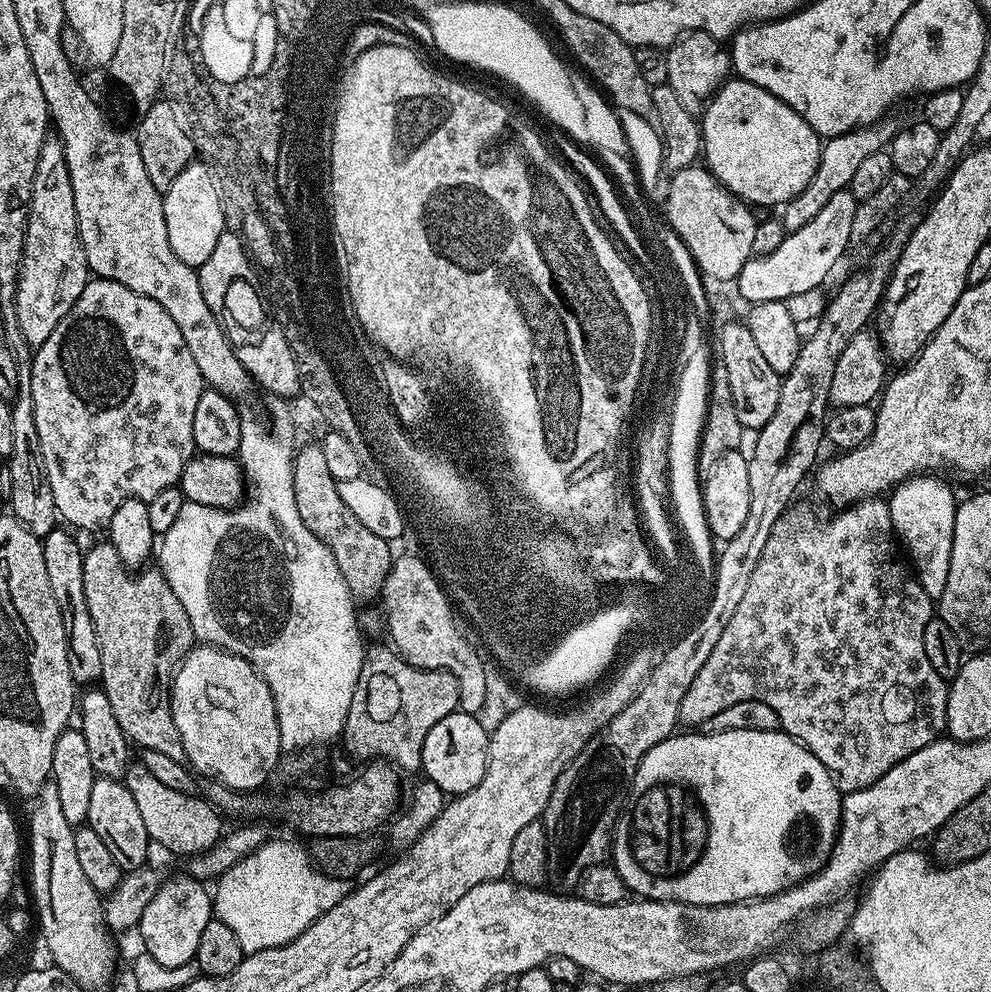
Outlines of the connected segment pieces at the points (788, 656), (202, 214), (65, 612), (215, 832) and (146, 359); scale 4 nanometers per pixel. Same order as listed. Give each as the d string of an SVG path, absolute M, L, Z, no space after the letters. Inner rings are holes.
M864 498L853 503L850 508L837 511L830 526L819 534L797 534L792 527L773 529L776 536L769 536L772 544L765 544L768 552L761 552L761 557L758 558L753 574L749 578L746 592L737 602L734 612L730 614L730 620L722 631L722 636L715 643L714 650L711 650L710 656L702 663L698 674L694 674L690 688L682 698L678 720L681 725L689 724L692 727L689 729L696 730L702 722L710 722L714 714L726 710L726 706L734 706L734 702L766 702L780 719L780 728L815 754L818 762L826 766L841 793L857 792L882 778L886 770L890 770L910 754L922 750L927 744L932 744L945 731L948 719L948 684L940 677L938 670L930 666L930 658L926 658L924 645L926 626L934 618L934 600L926 594L913 569L900 561L900 556L896 553L898 540L894 535L892 516L888 513L887 503L883 499Z
M193 162L174 180L174 186L163 193L164 217L166 218L166 234L170 238L170 246L182 262L194 269L200 269L210 258L218 238L225 232L224 205L220 199L220 189L204 162Z
M57 526L50 535L43 537L44 557L46 558L46 574L50 577L50 594L54 594L54 602L58 602L58 610L62 614L62 622L68 635L68 661L70 674L77 685L96 686L100 684L102 674L102 654L98 654L98 638L94 630L94 622L90 618L90 610L86 606L86 594L82 574L84 573L84 552L80 544L71 536L71 531Z
M133 762L128 765L128 773L124 775L122 783L130 790L134 803L142 813L142 823L148 831L149 841L161 844L168 852L177 852L185 858L193 858L210 851L219 843L222 837L219 811L207 799L199 800L196 794L179 792L170 786L165 786L146 770L142 762Z
M89 279L78 302L74 302L72 309L62 318L62 322L54 326L54 334L50 334L46 342L35 349L31 365L30 391L34 406L34 422L38 426L42 462L48 475L50 490L54 494L54 506L59 519L65 525L73 524L68 526L73 529L85 528L88 532L96 532L99 528L100 531L107 529L114 518L114 510L118 510L122 502L127 500L147 502L162 494L162 490L179 485L180 475L184 473L196 452L194 410L198 410L198 398L202 398L206 385L194 357L190 354L190 346L186 346L186 338L182 338L182 330L178 330L178 322L174 322L174 318L170 318L170 314L166 314L166 310L162 310L158 302L122 286L117 280Z

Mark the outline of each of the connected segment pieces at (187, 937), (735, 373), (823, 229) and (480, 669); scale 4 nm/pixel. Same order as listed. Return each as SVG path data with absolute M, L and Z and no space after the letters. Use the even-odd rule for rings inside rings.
M188 874L176 876L155 889L149 905L142 912L138 933L144 939L143 951L149 952L162 966L176 968L195 961L198 938L214 918L214 900L205 885Z
M731 322L723 325L720 331L720 352L718 358L726 362L726 378L730 378L730 394L734 394L734 410L738 410L738 422L742 422L745 430L759 430L774 418L774 410L778 410L778 394L780 393L781 373L773 370L766 363L766 358L758 351L754 343L754 334L750 334L747 323Z
M829 206L818 210L818 218L806 222L802 230L785 235L782 246L774 249L769 256L757 257L742 266L734 287L749 305L762 302L786 301L792 295L803 294L806 290L819 288L840 260L840 255L850 248L850 226L854 226L854 207L836 208Z
M397 555L392 561L392 569L384 583L382 601L388 615L388 632L395 651L408 664L425 672L449 672L454 676L460 691L461 712L476 714L485 701L485 675L489 671L484 665L481 653L463 631L456 629L452 617L453 605L435 573L418 555Z

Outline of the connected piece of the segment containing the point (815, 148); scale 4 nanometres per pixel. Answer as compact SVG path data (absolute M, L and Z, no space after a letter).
M739 78L725 80L702 113L702 156L705 161L708 159L708 171L733 196L739 196L752 206L783 206L799 192L806 190L820 165L821 147L820 135L793 108L774 98L774 94Z

